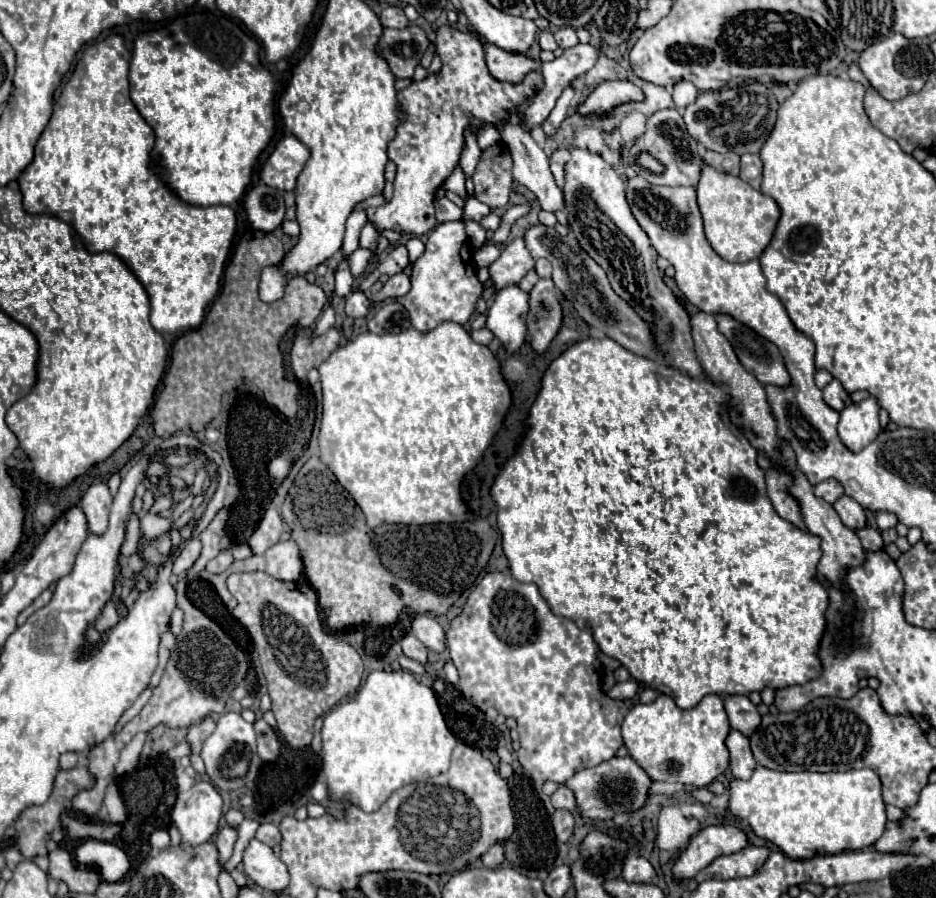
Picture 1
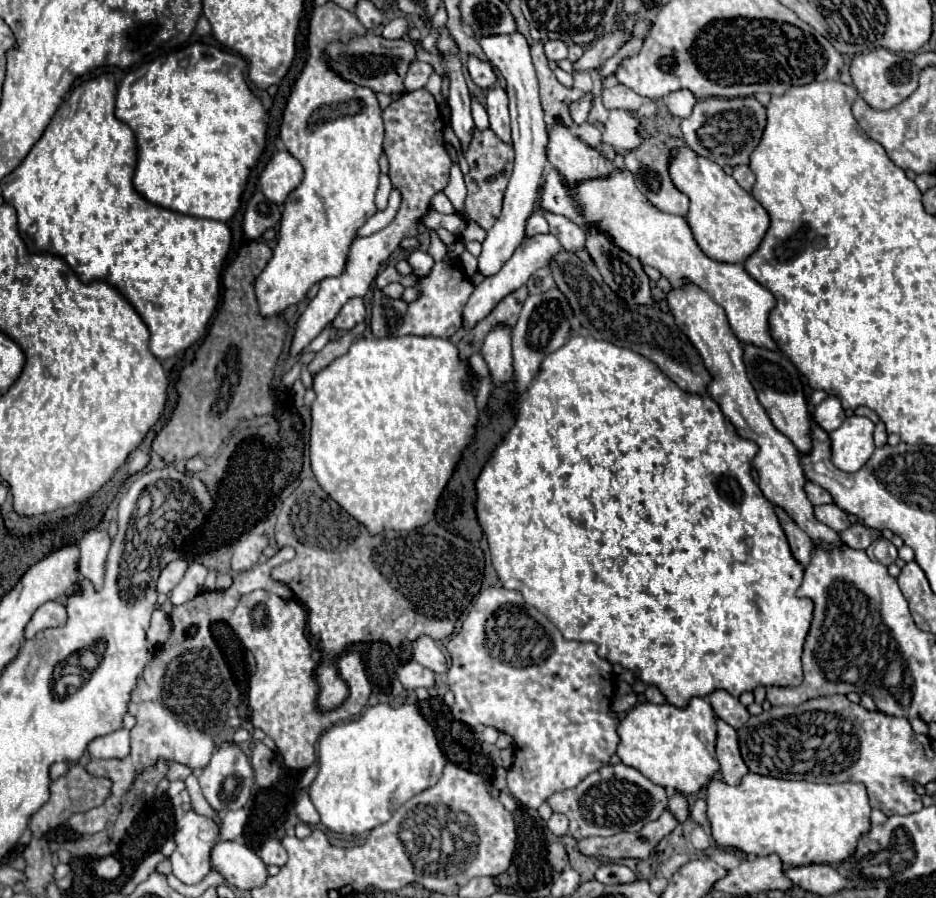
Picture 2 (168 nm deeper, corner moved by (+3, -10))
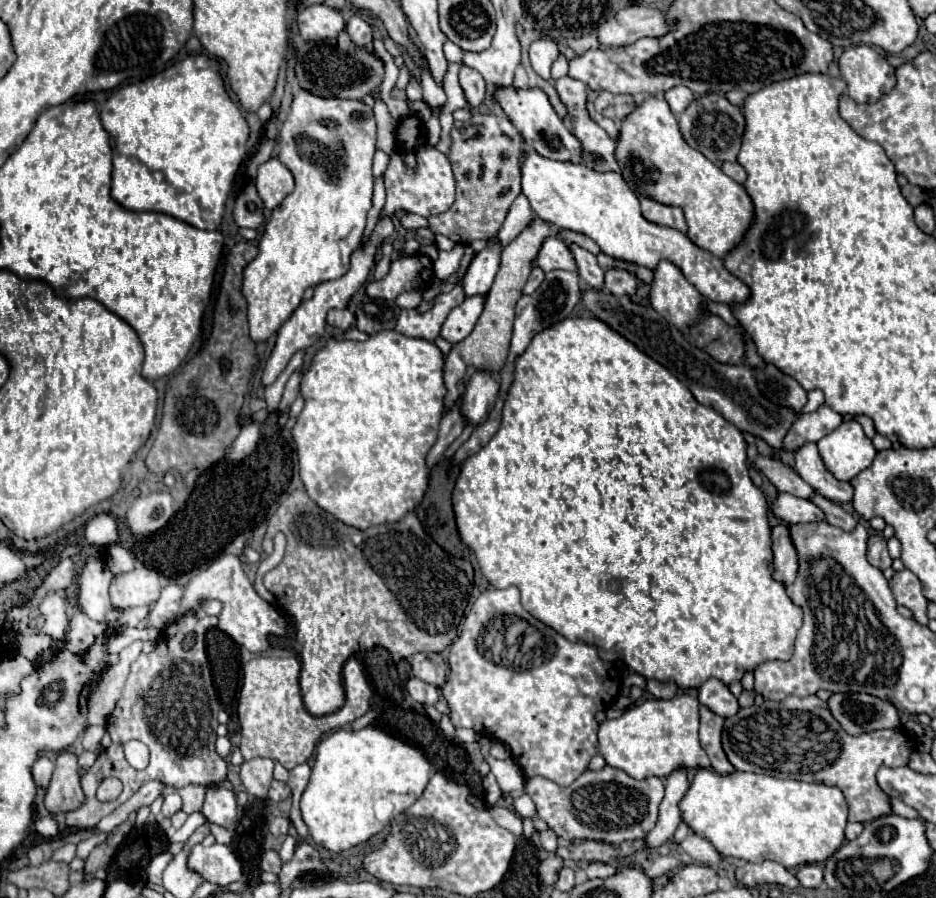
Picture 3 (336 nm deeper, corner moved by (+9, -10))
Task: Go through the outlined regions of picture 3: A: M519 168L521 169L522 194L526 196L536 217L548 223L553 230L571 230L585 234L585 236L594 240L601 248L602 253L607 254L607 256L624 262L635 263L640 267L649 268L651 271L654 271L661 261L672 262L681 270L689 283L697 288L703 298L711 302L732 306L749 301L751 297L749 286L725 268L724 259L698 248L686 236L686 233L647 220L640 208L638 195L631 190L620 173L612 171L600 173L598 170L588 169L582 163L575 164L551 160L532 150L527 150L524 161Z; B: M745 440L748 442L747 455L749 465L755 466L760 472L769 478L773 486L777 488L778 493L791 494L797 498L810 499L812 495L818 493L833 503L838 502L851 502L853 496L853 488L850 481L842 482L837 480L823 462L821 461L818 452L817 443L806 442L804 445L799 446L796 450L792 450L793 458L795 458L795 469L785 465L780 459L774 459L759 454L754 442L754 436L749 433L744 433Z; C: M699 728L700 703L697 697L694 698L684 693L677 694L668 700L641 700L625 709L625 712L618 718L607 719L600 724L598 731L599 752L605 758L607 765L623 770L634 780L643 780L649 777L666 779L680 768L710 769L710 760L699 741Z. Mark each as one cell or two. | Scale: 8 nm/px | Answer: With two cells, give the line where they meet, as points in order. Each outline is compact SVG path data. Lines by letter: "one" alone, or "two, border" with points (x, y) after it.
A: one
B: two, border (793, 470), (805, 480), (816, 492)
C: one

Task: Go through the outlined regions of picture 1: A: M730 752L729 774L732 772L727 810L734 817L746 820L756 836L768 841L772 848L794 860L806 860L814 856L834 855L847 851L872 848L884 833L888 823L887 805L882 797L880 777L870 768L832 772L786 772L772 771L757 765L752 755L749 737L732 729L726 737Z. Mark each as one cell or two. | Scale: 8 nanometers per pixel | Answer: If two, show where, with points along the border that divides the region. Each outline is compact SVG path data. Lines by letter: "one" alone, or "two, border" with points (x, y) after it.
A: two, border (756, 764), (747, 779), (731, 778)

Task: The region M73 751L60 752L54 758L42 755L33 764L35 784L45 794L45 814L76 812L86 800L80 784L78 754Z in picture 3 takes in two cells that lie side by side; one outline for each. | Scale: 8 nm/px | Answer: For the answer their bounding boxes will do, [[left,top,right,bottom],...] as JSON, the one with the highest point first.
[[43,749,86,814],[32,755,55,791]]

